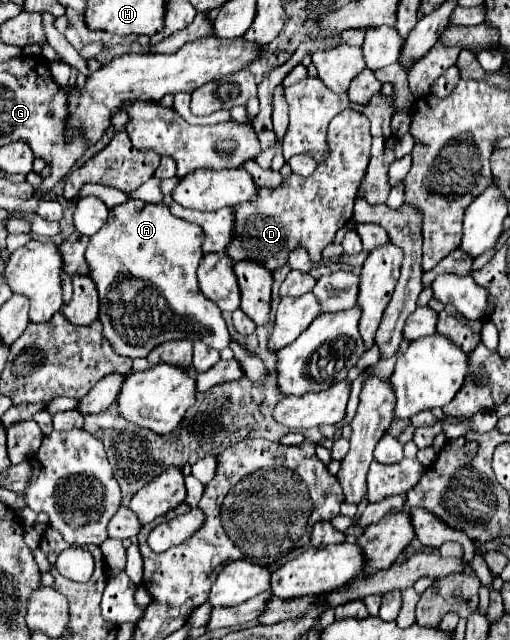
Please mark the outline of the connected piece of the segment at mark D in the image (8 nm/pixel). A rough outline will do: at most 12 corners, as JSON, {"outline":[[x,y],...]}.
{"outline":[[342,111],[328,157],[232,207],[226,255],[316,265],[352,219],[370,125]]}

